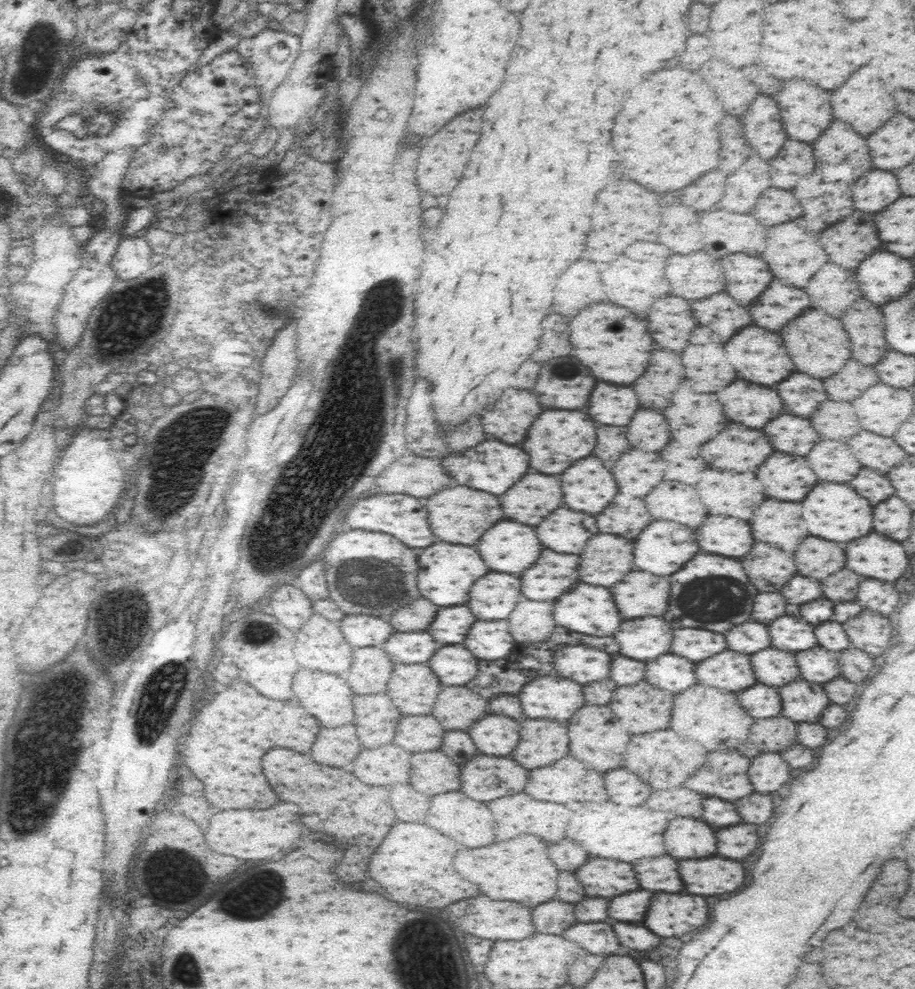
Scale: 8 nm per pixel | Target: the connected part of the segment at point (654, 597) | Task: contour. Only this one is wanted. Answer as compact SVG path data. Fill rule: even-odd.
M642 570L630 572L610 590L622 618L626 620L642 616L662 616L668 610L670 584L662 576L654 576Z

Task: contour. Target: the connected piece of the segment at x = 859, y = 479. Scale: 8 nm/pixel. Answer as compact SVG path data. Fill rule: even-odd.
M862 468L856 478L850 482L852 488L856 488L858 494L862 494L864 498L868 498L874 506L886 498L890 498L894 494L894 488L890 484L890 480L870 468Z

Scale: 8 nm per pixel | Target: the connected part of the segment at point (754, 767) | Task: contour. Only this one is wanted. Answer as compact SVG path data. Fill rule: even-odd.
M778 753L760 754L750 760L748 776L758 792L776 792L791 778L792 768Z

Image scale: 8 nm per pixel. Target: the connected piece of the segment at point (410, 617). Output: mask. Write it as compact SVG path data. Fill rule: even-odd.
M420 598L420 600L414 600L410 606L404 606L402 610L394 612L390 618L390 624L398 632L424 631L432 624L438 610L440 608L436 604Z

